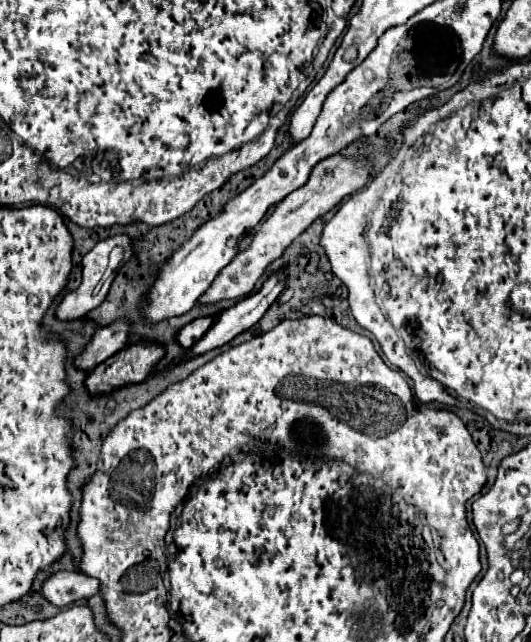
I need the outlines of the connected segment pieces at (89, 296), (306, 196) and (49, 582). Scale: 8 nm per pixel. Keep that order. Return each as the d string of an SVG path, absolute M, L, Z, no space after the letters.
M116 235L116 237L104 239L104 241L100 241L90 253L86 253L84 259L82 259L82 283L80 283L80 287L78 287L76 291L72 291L72 293L66 293L64 299L62 299L62 303L56 307L56 317L58 317L60 321L80 319L80 317L84 317L88 311L96 309L96 307L104 301L104 297L106 297L108 289L110 289L112 277L116 275L116 273L106 275L106 269L108 269L108 255L110 255L110 251L112 251L114 247L122 247L122 249L124 249L122 263L132 257L132 245L130 245L130 239L128 239L126 235Z
M336 155L330 159L324 159L320 165L316 165L310 173L310 181L300 187L298 191L290 193L286 199L282 199L274 213L262 223L262 227L254 233L252 243L238 251L238 255L218 273L218 277L214 279L214 283L208 287L206 293L200 295L198 303L200 305L214 305L218 301L226 301L226 299L242 299L246 295L252 293L256 281L264 275L266 267L276 261L278 257L282 257L284 249L318 217L326 215L336 203L340 203L346 195L358 191L360 187L366 185L370 177L370 163L364 161L354 161L348 159L344 155Z
M56 571L54 575L50 575L42 587L40 587L40 595L50 601L56 607L66 607L74 601L86 599L90 595L98 593L98 581L92 577L84 577L82 573L74 573L74 571Z

